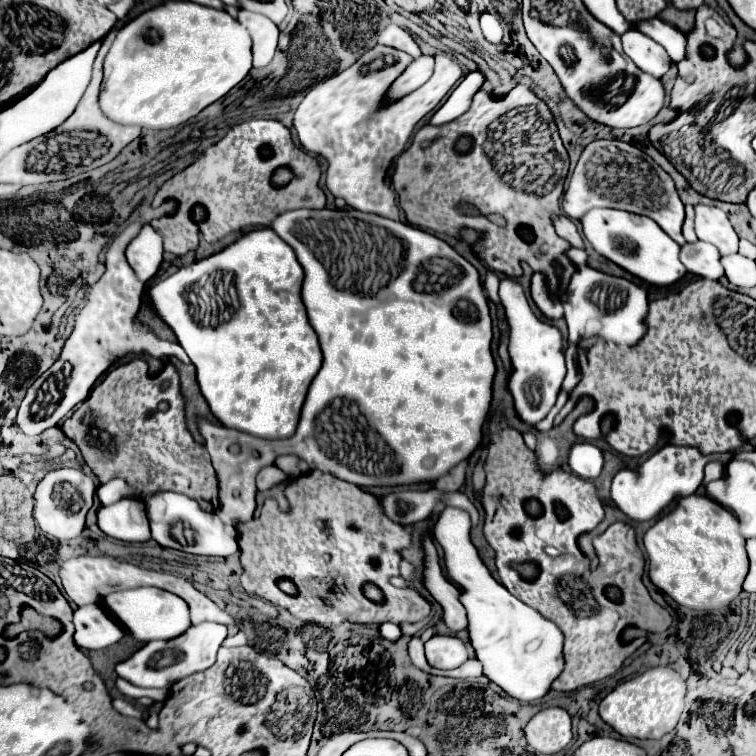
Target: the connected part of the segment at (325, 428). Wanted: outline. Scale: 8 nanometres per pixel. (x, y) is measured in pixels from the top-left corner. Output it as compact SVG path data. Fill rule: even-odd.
M328 208L292 210L292 212L284 212L282 216L278 216L270 228L276 230L278 236L282 236L282 240L286 240L294 248L298 262L304 268L306 278L302 284L302 300L304 300L306 310L310 312L310 324L320 338L324 362L322 362L320 372L316 374L316 378L310 384L310 390L308 390L308 396L306 396L306 402L302 408L302 416L300 416L300 426L298 426L296 434L286 438L286 440L260 440L260 438L254 438L254 436L244 434L240 430L216 426L210 420L206 420L204 416L196 416L198 432L206 440L206 448L210 452L212 464L214 464L214 470L216 470L216 476L220 482L220 520L224 524L230 524L230 526L238 526L242 522L252 520L252 514L256 508L256 500L254 500L254 496L256 496L256 474L260 472L260 468L270 466L282 454L300 456L302 460L308 462L308 466L312 470L330 472L336 478L342 478L342 480L352 482L356 486L402 486L402 484L414 484L414 482L430 482L430 480L436 480L438 476L446 474L458 462L466 460L482 440L482 426L484 426L484 420L486 420L486 414L490 408L492 380L494 380L494 372L496 372L494 358L490 352L490 342L492 342L490 308L488 308L488 298L486 298L486 292L482 288L478 270L470 262L466 262L444 240L440 240L428 232L422 232L410 224L388 220L388 218L382 218L378 214L358 212L354 208L344 208L344 210L328 210ZM234 442L242 444L240 454L228 452L228 446Z

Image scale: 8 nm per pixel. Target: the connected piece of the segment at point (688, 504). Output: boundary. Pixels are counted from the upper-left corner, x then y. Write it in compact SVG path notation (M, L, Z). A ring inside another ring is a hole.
M698 494L686 496L678 502L678 506L672 512L662 516L644 534L644 546L650 558L652 584L686 608L694 608L694 610L724 608L742 592L742 582L748 572L746 539L748 538L744 538L740 532L740 520L730 510L726 510L708 496L698 496Z

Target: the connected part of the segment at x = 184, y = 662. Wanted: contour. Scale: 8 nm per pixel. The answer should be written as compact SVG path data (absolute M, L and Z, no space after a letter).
M202 622L198 626L192 626L186 634L182 634L178 638L148 642L144 648L140 648L128 660L120 662L116 666L116 672L120 678L139 687L155 688L156 686L156 688L169 689L174 682L210 668L216 662L216 652L224 638L226 638L226 626L216 624L216 622Z

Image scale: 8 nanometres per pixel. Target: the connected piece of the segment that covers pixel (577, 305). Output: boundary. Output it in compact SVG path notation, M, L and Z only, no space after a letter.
M576 266L564 298L564 318L568 322L568 340L572 344L578 344L582 338L600 336L612 348L622 350L636 346L648 332L648 296L646 290L634 282L604 274L590 266Z

